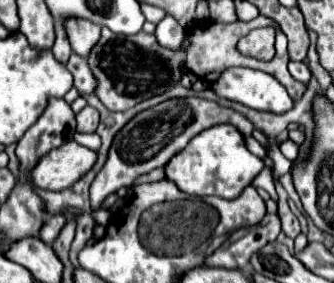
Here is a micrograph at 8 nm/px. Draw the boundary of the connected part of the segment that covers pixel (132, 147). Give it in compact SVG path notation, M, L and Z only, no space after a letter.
M196 95L168 99L164 103L158 103L150 109L144 109L138 115L134 115L124 125L124 129L120 129L114 135L114 141L108 151L108 159L92 181L92 187L90 187L92 209L100 209L100 203L110 193L118 191L120 187L126 187L128 193L134 193L134 181L140 175L166 165L168 157L174 157L178 151L182 151L194 135L208 129L210 125L218 125L218 123L236 125L244 137L250 137L254 131L254 125L242 113L228 109L228 107L220 107L216 101L208 101L208 99L202 99Z

